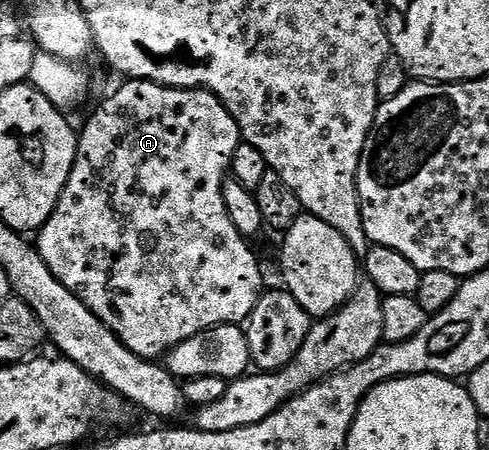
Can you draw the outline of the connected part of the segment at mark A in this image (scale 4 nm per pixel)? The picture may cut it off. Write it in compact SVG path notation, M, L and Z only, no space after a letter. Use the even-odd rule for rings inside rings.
M128 79L123 82L125 85L117 91L113 97L108 97L96 110L92 113L92 118L81 128L78 133L78 152L76 154L76 162L70 171L70 179L66 183L66 187L62 191L62 195L58 199L56 209L52 212L52 218L45 223L43 229L39 230L38 248L42 259L46 259L46 263L50 267L50 271L59 281L64 284L68 290L74 295L78 295L78 299L82 299L82 303L86 303L86 307L90 307L90 311L94 311L94 315L98 315L98 319L102 319L102 323L106 323L106 327L110 327L110 331L114 331L118 335L118 339L130 351L134 351L134 355L146 357L149 359L160 359L165 356L167 350L173 345L182 343L186 339L190 339L194 335L198 335L202 331L206 331L215 325L234 325L237 323L247 322L248 316L254 311L254 307L260 301L261 293L265 292L264 277L260 274L260 265L256 262L256 253L251 249L249 242L238 231L238 227L234 227L234 219L230 219L230 215L226 211L226 199L224 198L224 182L229 180L232 160L234 159L234 151L238 151L238 147L242 144L240 136L240 128L235 119L230 115L230 111L221 103L219 97L209 93L207 89L181 89L171 85L161 85L160 82L151 79Z

